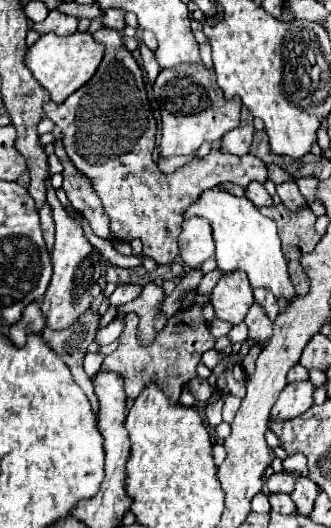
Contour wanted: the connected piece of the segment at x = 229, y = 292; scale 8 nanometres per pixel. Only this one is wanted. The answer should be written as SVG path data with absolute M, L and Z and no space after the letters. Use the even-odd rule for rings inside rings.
M243 271L225 273L211 293L211 305L219 319L233 325L241 323L253 305L251 283Z

